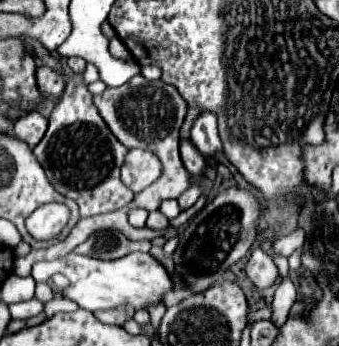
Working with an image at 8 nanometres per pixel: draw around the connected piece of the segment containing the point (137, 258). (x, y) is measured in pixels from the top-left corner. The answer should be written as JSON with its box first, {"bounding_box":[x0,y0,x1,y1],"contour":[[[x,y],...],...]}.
{"bounding_box":[32,252,174,310],"contour":[[[134,252],[126,254],[118,260],[96,260],[88,256],[68,254],[66,258],[52,262],[36,262],[32,268],[32,276],[36,282],[48,282],[54,274],[64,274],[70,280],[70,286],[64,288],[64,298],[76,300],[76,304],[84,310],[108,310],[118,306],[132,306],[134,310],[144,310],[148,306],[164,302],[164,296],[174,288],[174,282],[168,270],[150,254],[150,252]]]}

